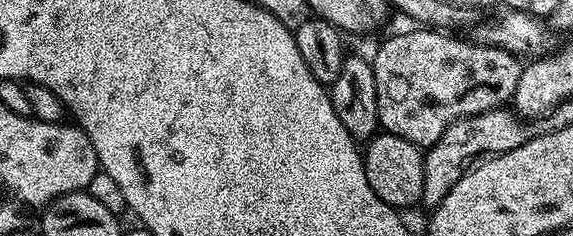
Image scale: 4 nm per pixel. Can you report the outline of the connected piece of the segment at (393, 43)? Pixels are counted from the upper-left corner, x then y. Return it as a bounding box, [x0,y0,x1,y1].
[371,27,523,147]

